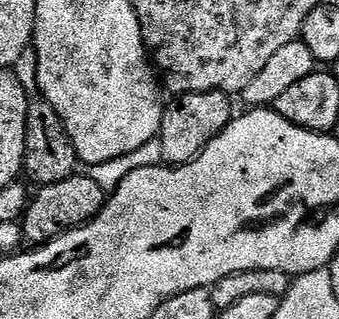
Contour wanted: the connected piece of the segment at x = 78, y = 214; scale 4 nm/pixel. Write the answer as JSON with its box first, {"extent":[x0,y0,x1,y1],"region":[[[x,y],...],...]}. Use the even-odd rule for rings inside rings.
{"extent":[23,175,108,248],"region":[[[73,175],[61,182],[44,184],[39,192],[30,197],[26,210],[23,212],[23,242],[31,248],[42,248],[50,240],[57,239],[61,234],[71,232],[83,224],[90,224],[94,216],[107,203],[108,193],[103,192],[91,178]]]}

